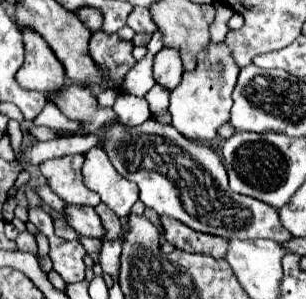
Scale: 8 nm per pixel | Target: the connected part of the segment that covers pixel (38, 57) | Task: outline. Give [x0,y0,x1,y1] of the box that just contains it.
[17,31,65,95]

